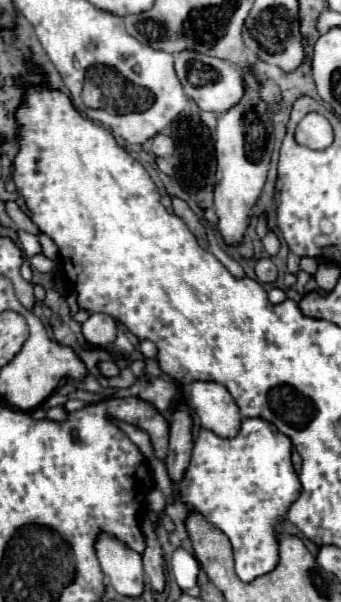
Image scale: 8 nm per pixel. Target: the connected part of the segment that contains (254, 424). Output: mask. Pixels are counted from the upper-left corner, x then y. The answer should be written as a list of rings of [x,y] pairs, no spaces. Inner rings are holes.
[[[243,418],[241,430],[235,438],[219,438],[211,430],[201,428],[195,440],[193,458],[183,478],[179,496],[185,504],[199,510],[211,524],[227,534],[235,554],[235,570],[243,582],[251,582],[277,566],[279,550],[275,540],[275,528],[279,520],[287,514],[289,506],[301,494],[301,482],[291,462],[291,450],[291,440],[283,432],[275,430],[271,422],[263,422],[263,418]]]

